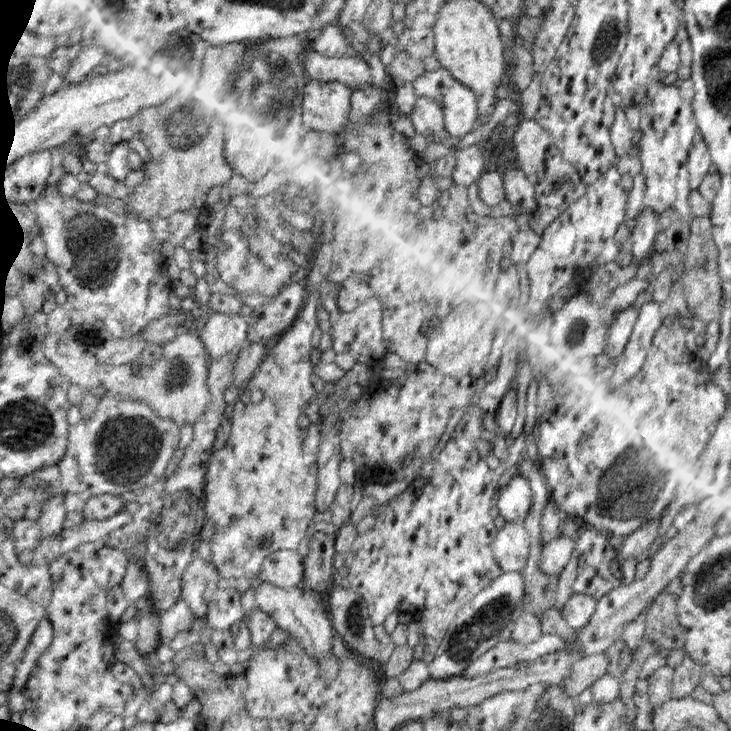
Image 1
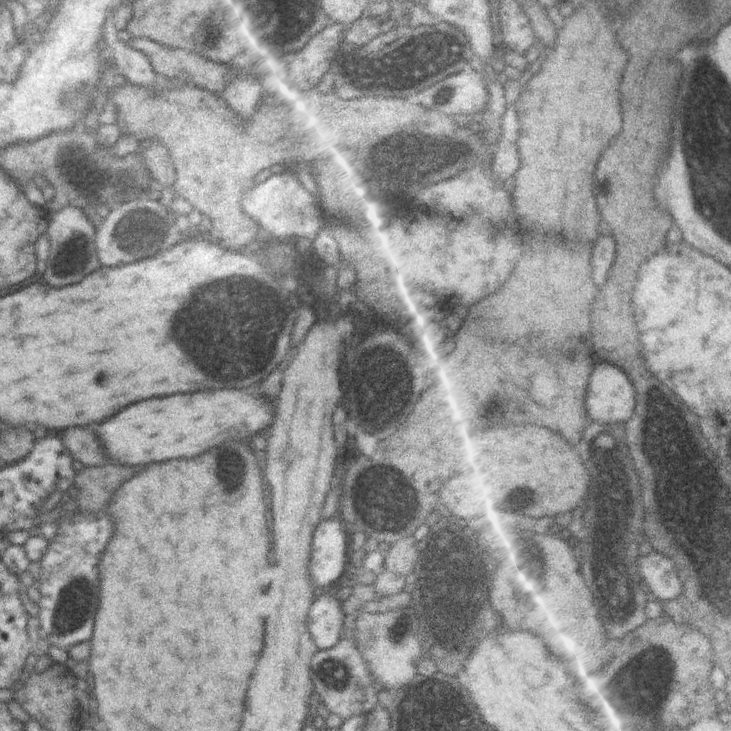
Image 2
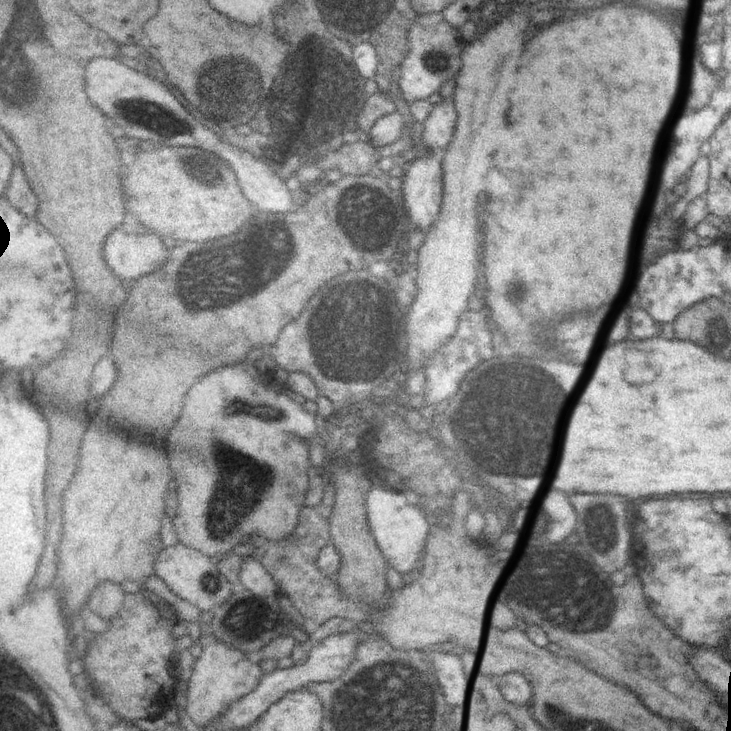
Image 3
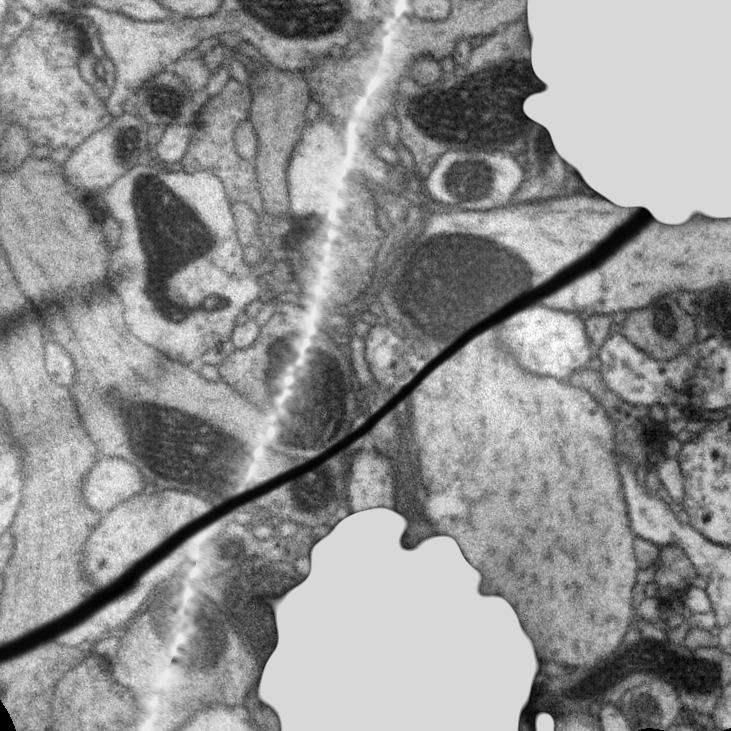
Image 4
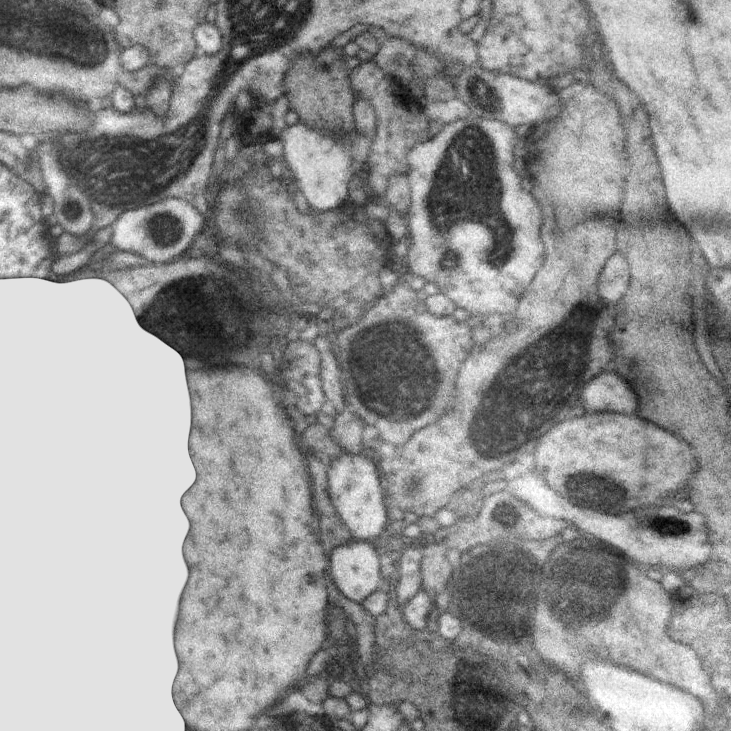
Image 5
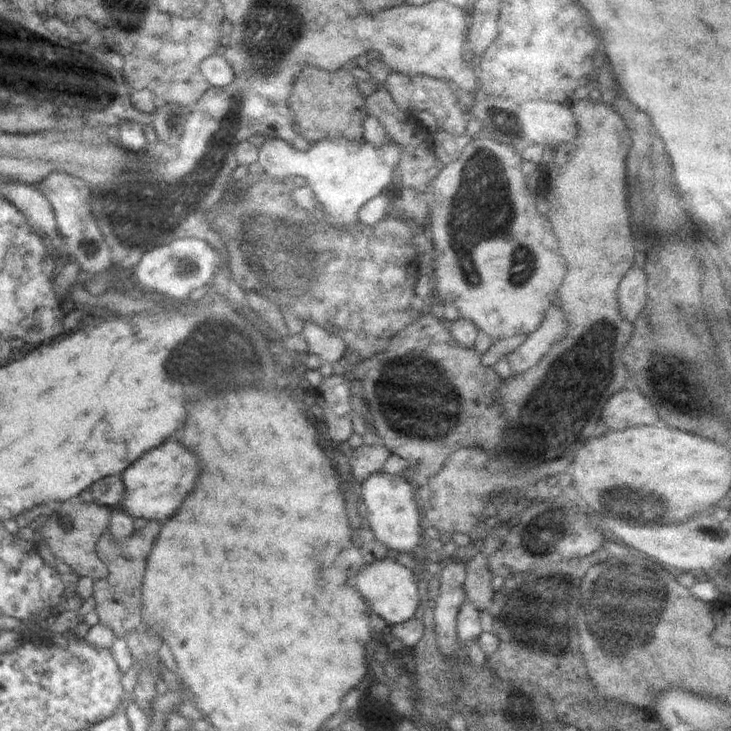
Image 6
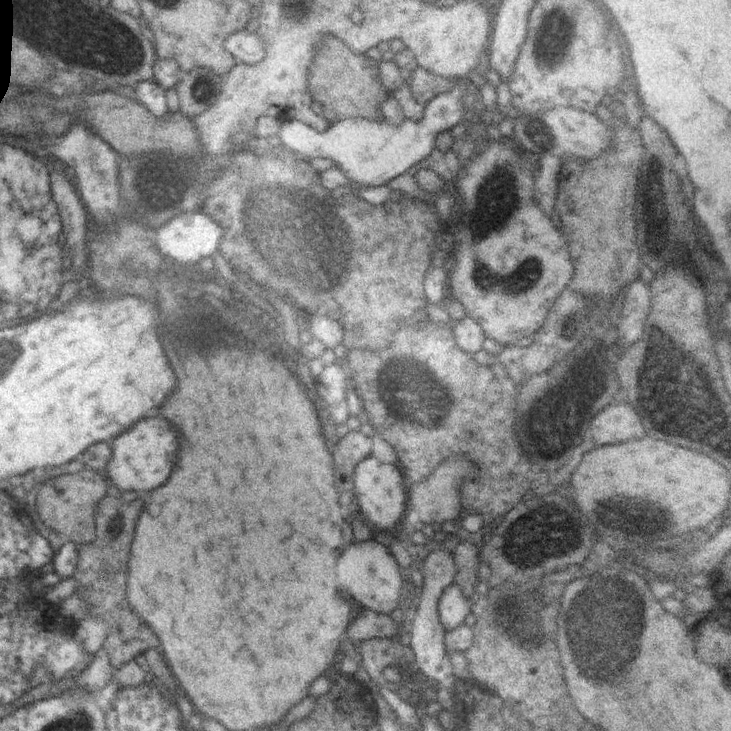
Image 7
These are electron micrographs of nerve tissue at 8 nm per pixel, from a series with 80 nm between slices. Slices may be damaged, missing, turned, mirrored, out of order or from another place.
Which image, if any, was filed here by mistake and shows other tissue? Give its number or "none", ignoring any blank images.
1

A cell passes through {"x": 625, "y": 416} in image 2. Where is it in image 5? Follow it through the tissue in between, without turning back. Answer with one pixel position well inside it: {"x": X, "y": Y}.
{"x": 608, "y": 392}

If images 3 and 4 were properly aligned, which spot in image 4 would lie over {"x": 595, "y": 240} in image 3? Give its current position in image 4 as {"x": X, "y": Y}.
{"x": 525, "y": 444}

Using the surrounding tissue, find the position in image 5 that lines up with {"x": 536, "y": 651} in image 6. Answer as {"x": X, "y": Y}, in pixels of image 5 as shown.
{"x": 492, "y": 634}

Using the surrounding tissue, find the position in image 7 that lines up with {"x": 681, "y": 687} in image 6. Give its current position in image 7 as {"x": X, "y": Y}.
{"x": 655, "y": 699}

